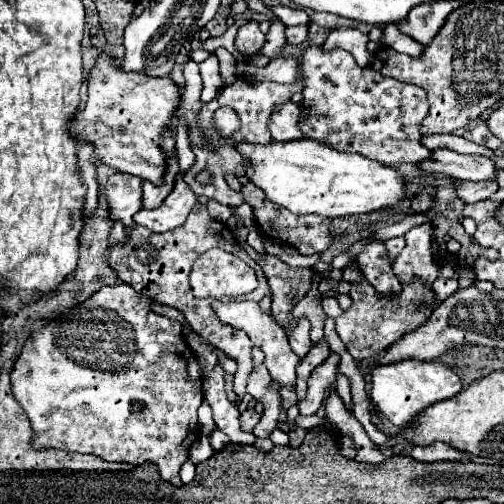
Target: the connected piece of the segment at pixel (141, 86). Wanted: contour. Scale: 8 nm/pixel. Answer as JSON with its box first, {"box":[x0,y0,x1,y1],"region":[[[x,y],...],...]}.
{"box":[69,53,181,185],"region":[[[101,53],[95,59],[95,65],[87,77],[87,83],[89,83],[89,89],[87,89],[85,107],[79,109],[69,121],[69,133],[79,143],[91,143],[95,147],[99,161],[117,169],[119,173],[135,175],[155,185],[161,183],[161,175],[165,173],[165,151],[161,151],[161,147],[157,145],[157,139],[161,137],[161,131],[167,127],[167,121],[173,117],[173,113],[179,107],[181,89],[169,77],[149,77],[145,73],[127,73],[121,69],[119,63],[115,63],[113,57],[105,53]]]}

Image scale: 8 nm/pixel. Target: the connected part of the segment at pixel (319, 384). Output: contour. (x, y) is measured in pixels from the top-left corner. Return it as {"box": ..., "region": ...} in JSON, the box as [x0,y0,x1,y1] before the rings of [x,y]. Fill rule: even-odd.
{"box":[297,353,339,415],"region":[[[331,353],[319,367],[311,371],[311,377],[307,379],[307,395],[297,403],[301,415],[315,415],[317,409],[321,407],[327,389],[335,383],[339,367],[339,355]]]}

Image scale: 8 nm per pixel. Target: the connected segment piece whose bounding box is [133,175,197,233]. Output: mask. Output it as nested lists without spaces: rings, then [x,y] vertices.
[[[177,175],[175,187],[167,195],[167,199],[155,209],[137,211],[133,215],[133,221],[155,233],[165,233],[165,231],[171,231],[171,229],[183,225],[195,203],[197,203],[197,195],[189,189],[189,185],[183,181],[183,177]]]

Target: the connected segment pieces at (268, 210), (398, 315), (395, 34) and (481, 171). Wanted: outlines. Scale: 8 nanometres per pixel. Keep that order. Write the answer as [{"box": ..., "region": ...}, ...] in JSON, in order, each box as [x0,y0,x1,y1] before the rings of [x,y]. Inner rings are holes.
[{"box":[241,183,331,255],"region":[[[245,183],[241,189],[245,201],[253,207],[253,215],[255,221],[259,225],[259,229],[263,231],[263,237],[269,241],[279,241],[285,245],[293,245],[295,249],[299,249],[303,255],[315,255],[315,253],[323,253],[329,245],[331,245],[331,235],[329,235],[329,219],[321,217],[321,215],[293,215],[289,211],[285,211],[285,207],[277,207],[275,203],[265,201],[265,193],[257,191],[251,183]]]},{"box":[335,279,439,361],"region":[[[367,279],[351,283],[349,297],[353,299],[353,303],[349,309],[343,311],[341,317],[335,319],[335,331],[345,343],[347,351],[353,355],[353,359],[361,361],[383,353],[403,335],[421,327],[431,317],[433,309],[439,305],[431,285],[423,283],[421,279],[413,279],[411,283],[403,283],[401,287],[403,289],[397,295],[381,295],[367,283]]]},{"box":[383,25,425,57],"region":[[[387,25],[387,27],[383,29],[383,33],[385,33],[383,43],[385,43],[387,47],[391,47],[391,49],[395,49],[395,51],[399,51],[399,53],[405,53],[405,55],[409,55],[409,57],[419,57],[419,55],[423,53],[423,49],[425,49],[421,43],[417,43],[417,41],[411,39],[409,35],[403,35],[401,31],[397,31],[395,25]]]},{"box":[419,149,495,181],"region":[[[445,149],[433,151],[431,159],[419,163],[419,169],[443,173],[443,175],[459,179],[459,181],[495,179],[495,167],[493,167],[493,161],[489,157],[459,155],[459,153],[445,151]]]}]

